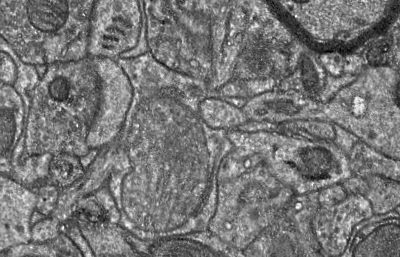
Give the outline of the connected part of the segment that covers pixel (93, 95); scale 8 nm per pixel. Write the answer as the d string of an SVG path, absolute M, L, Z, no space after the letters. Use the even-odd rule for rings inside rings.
M92 57L79 61L55 62L47 65L45 75L35 87L28 117L25 151L20 163L28 156L50 153L53 156L66 153L81 158L90 148L86 136L96 116L100 103L100 87Z

